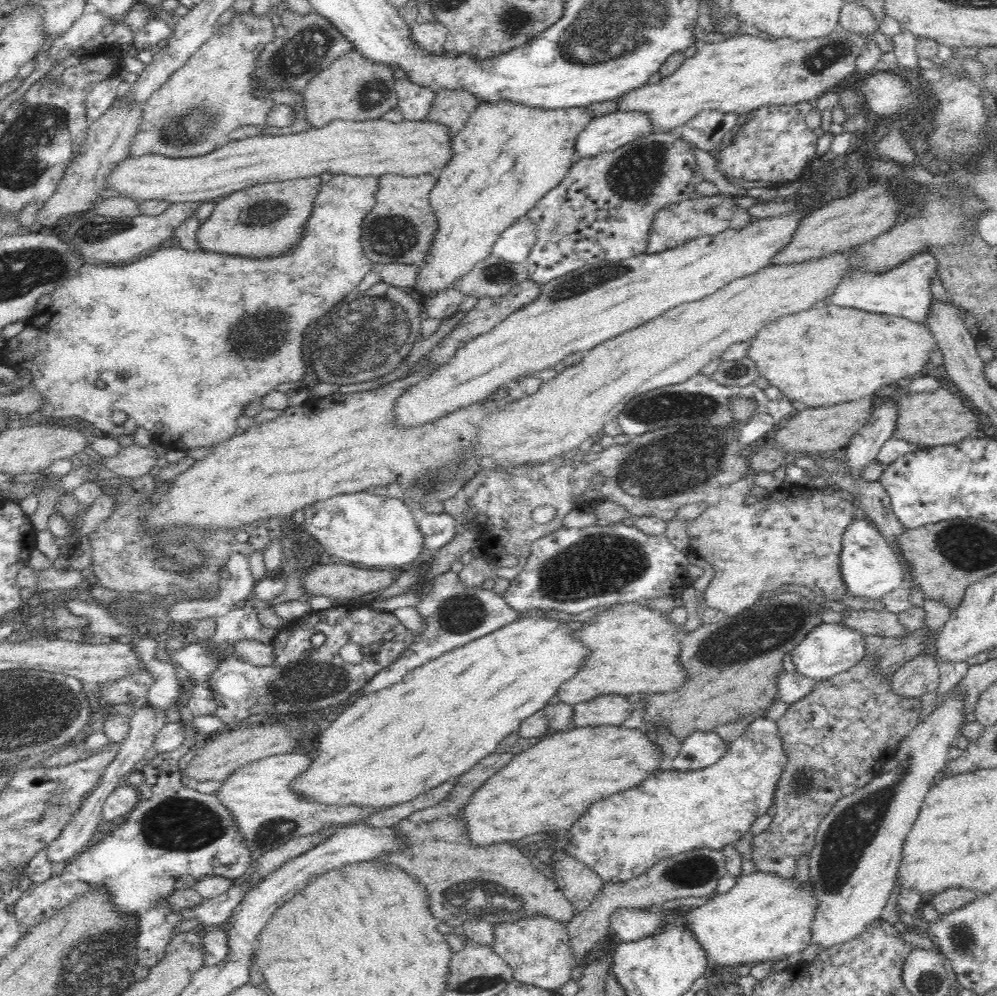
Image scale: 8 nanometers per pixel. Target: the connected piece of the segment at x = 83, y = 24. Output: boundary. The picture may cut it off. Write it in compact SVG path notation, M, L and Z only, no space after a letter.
M86 11L66 32L50 40L45 48L47 55L58 65L71 54L82 50L82 45L98 32L106 32L112 24L111 18L100 11Z

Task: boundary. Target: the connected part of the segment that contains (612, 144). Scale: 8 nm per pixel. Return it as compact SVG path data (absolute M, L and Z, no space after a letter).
M617 110L596 117L576 138L576 158L612 152L656 131L650 115L644 112Z

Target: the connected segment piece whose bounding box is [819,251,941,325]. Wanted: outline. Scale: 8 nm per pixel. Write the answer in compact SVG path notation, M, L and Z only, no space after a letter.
M922 252L914 254L906 262L890 271L884 273L860 273L853 271L850 277L845 277L834 290L834 294L826 300L822 300L819 306L824 304L838 304L838 306L852 306L868 312L878 312L878 314L892 314L892 316L902 316L908 320L925 324L928 322L928 314L932 308L932 280L938 277L939 262L932 252Z

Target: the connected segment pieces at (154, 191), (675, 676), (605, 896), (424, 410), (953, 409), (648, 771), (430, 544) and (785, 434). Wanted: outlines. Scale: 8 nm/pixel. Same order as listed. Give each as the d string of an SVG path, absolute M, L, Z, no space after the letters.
M375 118L372 120L354 121L354 120L333 120L330 124L321 128L313 128L311 130L300 132L298 134L292 132L283 136L273 135L260 135L243 139L240 141L229 141L224 147L218 148L216 151L208 152L206 155L198 157L185 157L185 158L171 158L161 155L145 155L141 158L130 158L128 156L115 170L111 176L107 177L106 186L104 189L114 189L118 193L123 193L126 197L134 199L135 201L146 200L168 200L170 203L204 203L214 201L215 199L224 198L227 195L233 194L235 191L243 190L243 188L251 187L257 184L266 184L268 182L295 180L298 178L307 178L310 176L319 176L324 173L332 173L332 175L346 174L348 176L374 176L380 178L383 175L401 175L408 177L416 177L424 174L430 175L432 170L444 169L453 158L452 143L453 136L448 125L434 122L434 121L409 121L403 120L401 122L390 122L382 118Z
M644 602L636 603L616 603L609 605L610 610L594 617L586 628L578 630L576 636L580 636L580 640L584 640L584 644L590 648L590 656L586 658L584 666L580 668L579 674L568 684L564 682L560 686L557 694L561 700L569 705L594 700L596 696L602 694L622 694L622 696L630 696L630 694L640 694L640 696L648 696L648 694L662 694L662 692L672 692L678 690L680 686L686 683L686 670L682 668L678 654L682 652L680 642L683 642L684 634L681 630L683 626L678 626L671 622L666 613L660 613L658 610L650 610L646 608Z
M695 848L676 856L668 856L640 876L626 882L605 882L590 906L566 924L574 958L579 964L584 964L590 952L596 949L598 942L606 940L610 915L619 908L644 909L660 906L667 900L676 900L676 898L690 898L690 896L702 898L702 896L712 895L716 891L720 878L727 875L724 857L721 850Z
M799 203L795 211L787 214L754 219L742 228L729 228L714 236L699 236L664 252L656 254L644 252L616 263L603 262L584 266L567 276L557 277L543 284L542 294L532 304L516 310L490 332L480 334L472 342L458 348L452 362L438 366L434 372L426 376L428 380L418 382L412 390L400 396L400 402L396 404L398 424L404 428L420 426L424 422L432 422L440 416L446 416L456 408L466 408L470 404L482 402L490 398L500 386L508 386L518 378L532 373L538 374L545 368L554 367L572 353L592 350L595 346L616 338L627 330L639 327L640 324L664 314L679 304L702 300L735 279L767 268L771 264L770 260L782 248L788 246L788 242L792 240L794 232L800 226L800 220L810 214L810 210L812 206Z
M941 386L934 392L902 393L896 405L899 406L898 424L894 436L922 447L946 446L962 442L964 438L976 437L981 430L978 416L966 408L964 400Z
M618 725L574 727L569 731L548 733L538 744L512 758L494 776L490 776L470 798L466 808L460 810L472 845L491 845L497 842L518 841L538 832L568 830L592 802L624 792L644 782L660 770L662 752L646 736L646 730L630 729Z
M428 513L418 522L420 532L423 534L423 548L437 551L446 546L456 535L456 521L448 513Z
M874 396L872 398L862 398L858 402L846 402L846 404L836 404L828 408L807 408L798 412L796 416L789 417L786 424L780 423L781 428L776 431L775 437L778 449L787 452L800 451L806 454L817 452L832 452L848 446L852 436L868 422L874 408Z

